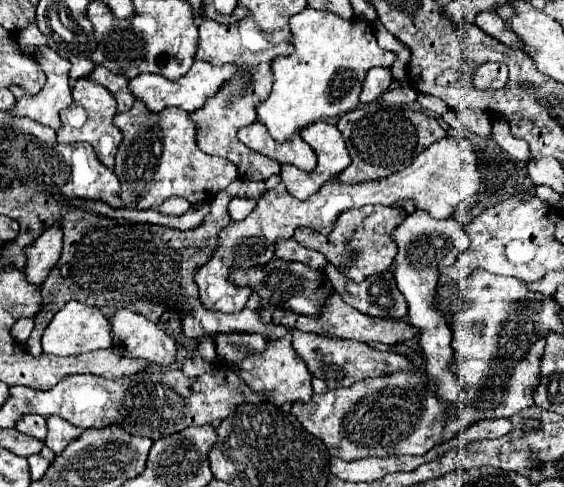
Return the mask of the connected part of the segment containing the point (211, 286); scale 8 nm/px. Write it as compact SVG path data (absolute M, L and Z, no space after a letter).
M447 135L433 145L429 145L421 155L417 155L415 163L403 171L397 171L385 179L363 181L363 183L333 183L327 181L319 193L313 197L299 201L293 197L283 183L275 189L269 189L257 201L257 207L239 223L231 221L227 229L219 233L219 243L211 261L207 261L195 275L199 279L199 299L205 309L223 311L223 313L237 313L245 307L251 289L235 287L227 279L229 267L253 267L265 265L273 257L273 247L277 239L293 237L297 227L313 227L319 233L327 235L333 227L337 217L353 207L363 205L395 205L399 201L415 201L415 209L431 213L435 219L447 219L455 213L455 209L471 199L479 191L479 171L477 171L477 151L469 139L459 139Z

